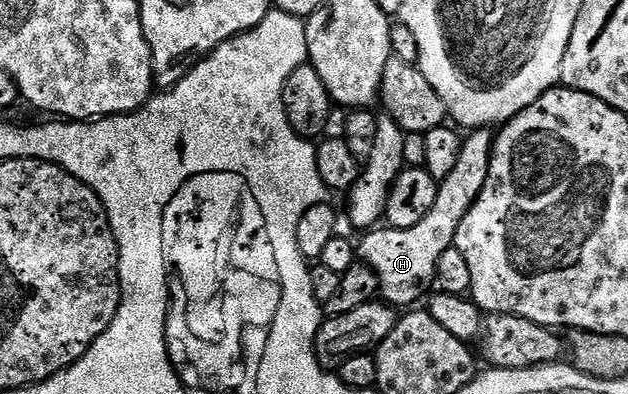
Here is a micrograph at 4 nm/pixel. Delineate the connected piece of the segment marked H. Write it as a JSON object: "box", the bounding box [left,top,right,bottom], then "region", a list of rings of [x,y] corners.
{"box":[359,129,494,309],"region":[[[473,129],[464,136],[455,170],[440,180],[435,205],[431,205],[431,213],[427,213],[419,225],[411,225],[411,229],[385,225],[380,229],[366,230],[362,234],[365,236],[361,243],[359,239],[359,259],[367,264],[375,277],[379,277],[379,295],[384,302],[397,309],[409,309],[428,287],[434,286],[435,265],[439,265],[439,257],[443,257],[443,253],[447,253],[447,249],[456,244],[459,225],[463,217],[467,217],[471,205],[487,181],[494,138],[494,132],[489,129]]]}

